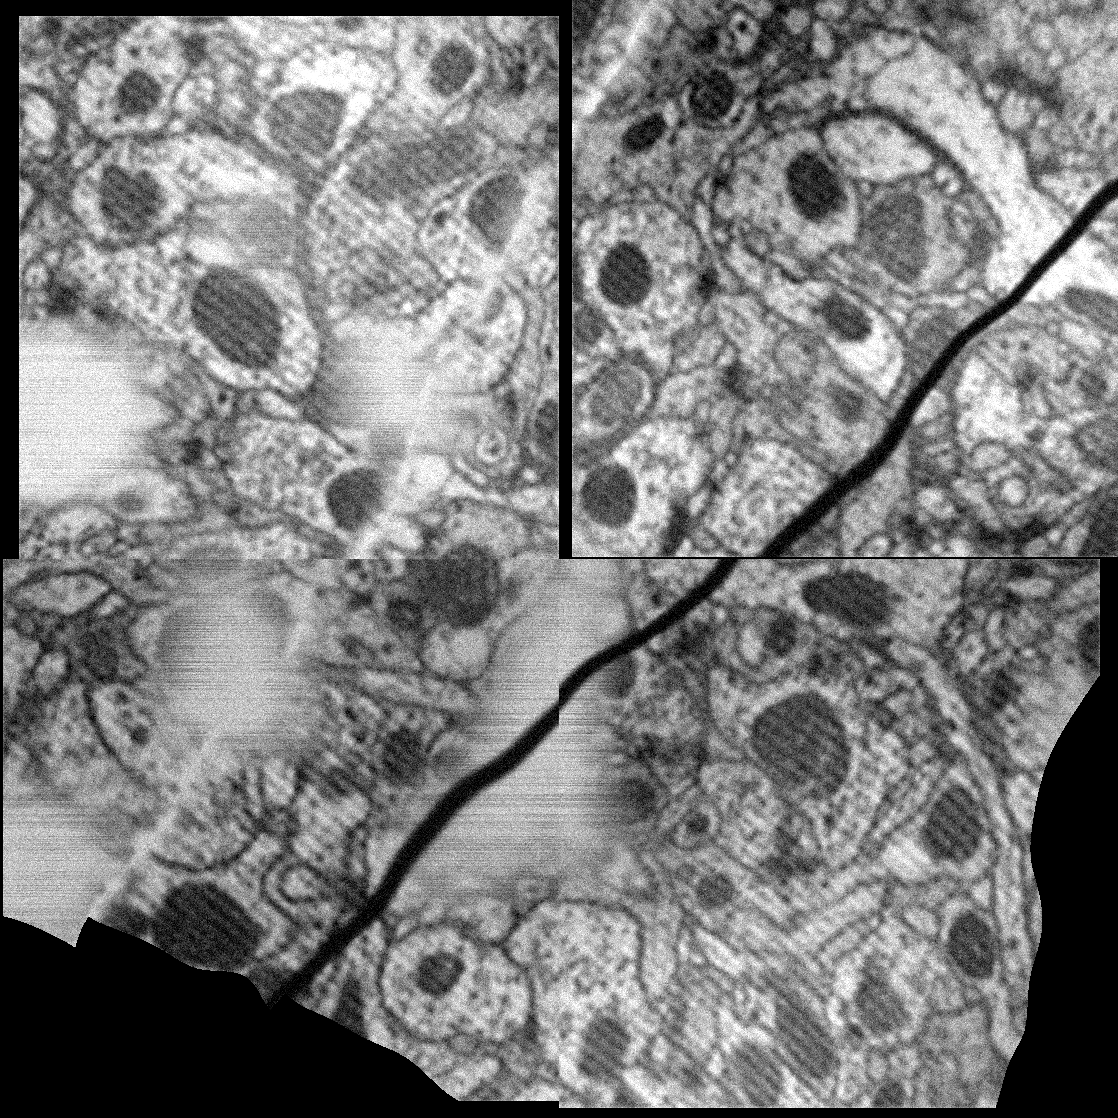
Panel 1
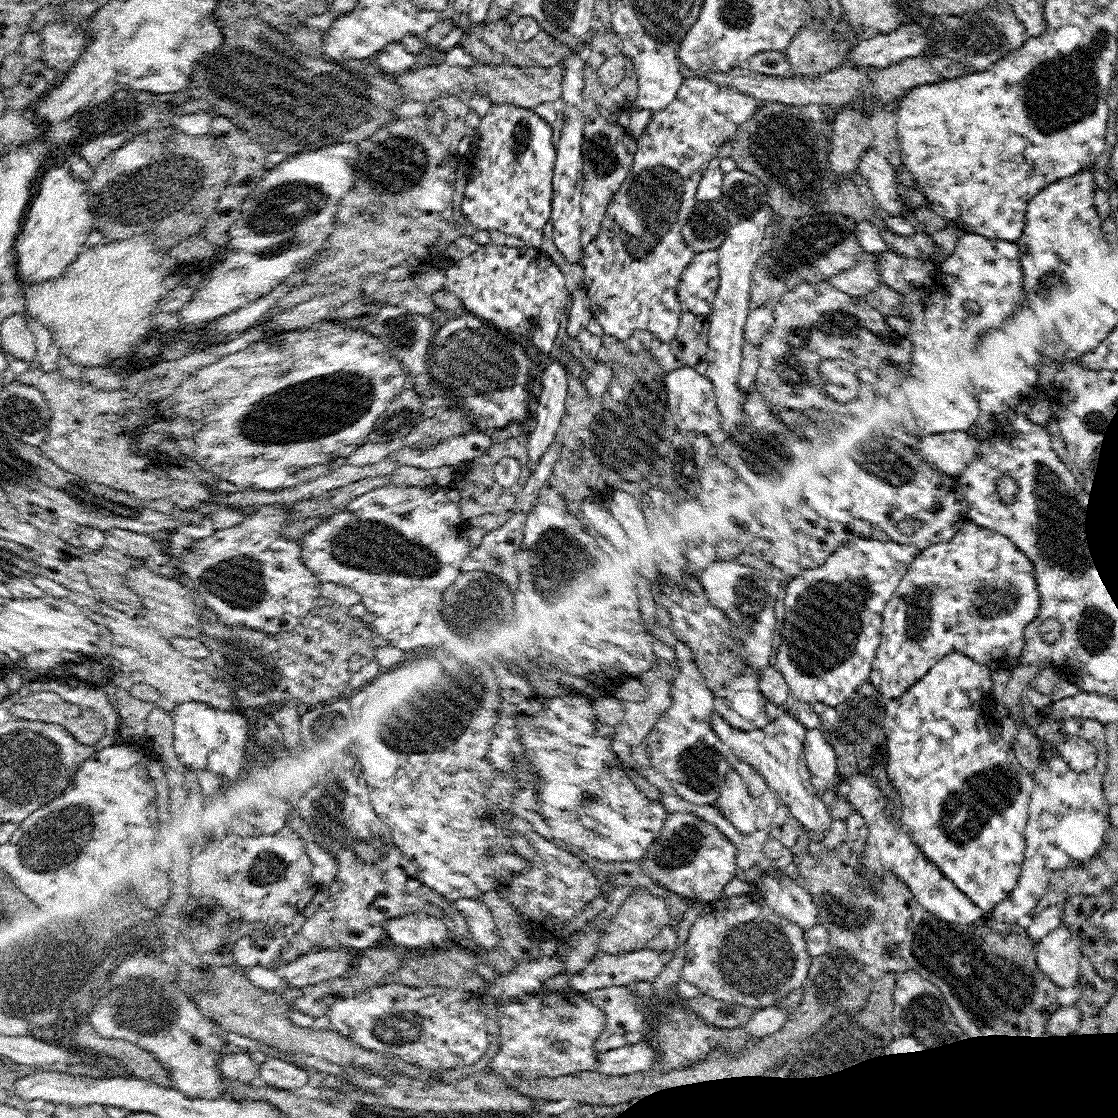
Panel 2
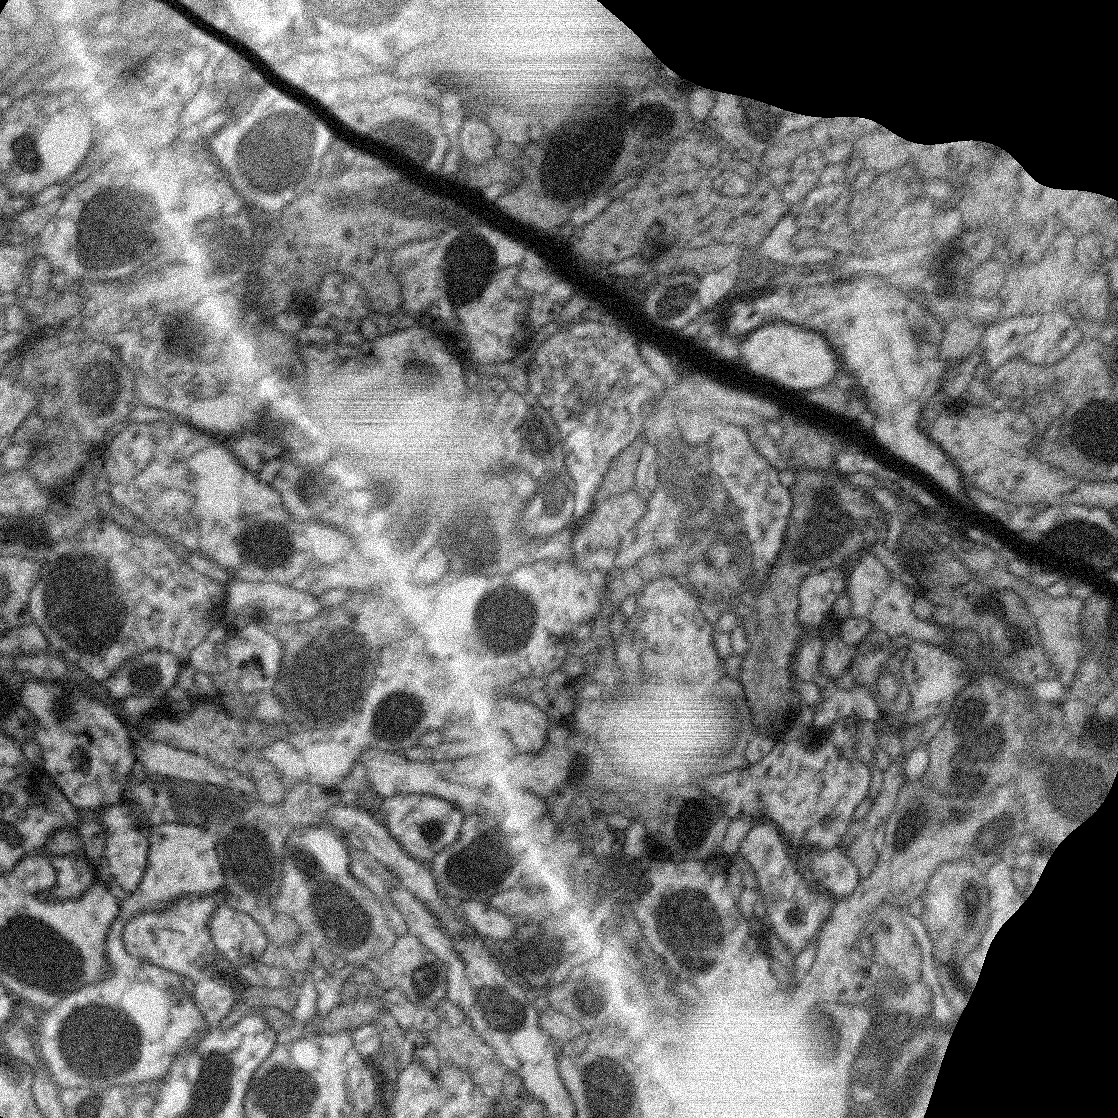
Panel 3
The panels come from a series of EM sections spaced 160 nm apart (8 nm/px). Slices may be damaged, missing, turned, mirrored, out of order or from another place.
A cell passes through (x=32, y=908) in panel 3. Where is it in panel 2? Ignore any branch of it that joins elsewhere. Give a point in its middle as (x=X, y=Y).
(x=1055, y=522)

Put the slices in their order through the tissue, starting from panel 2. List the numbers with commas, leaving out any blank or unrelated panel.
2, 1, 3

